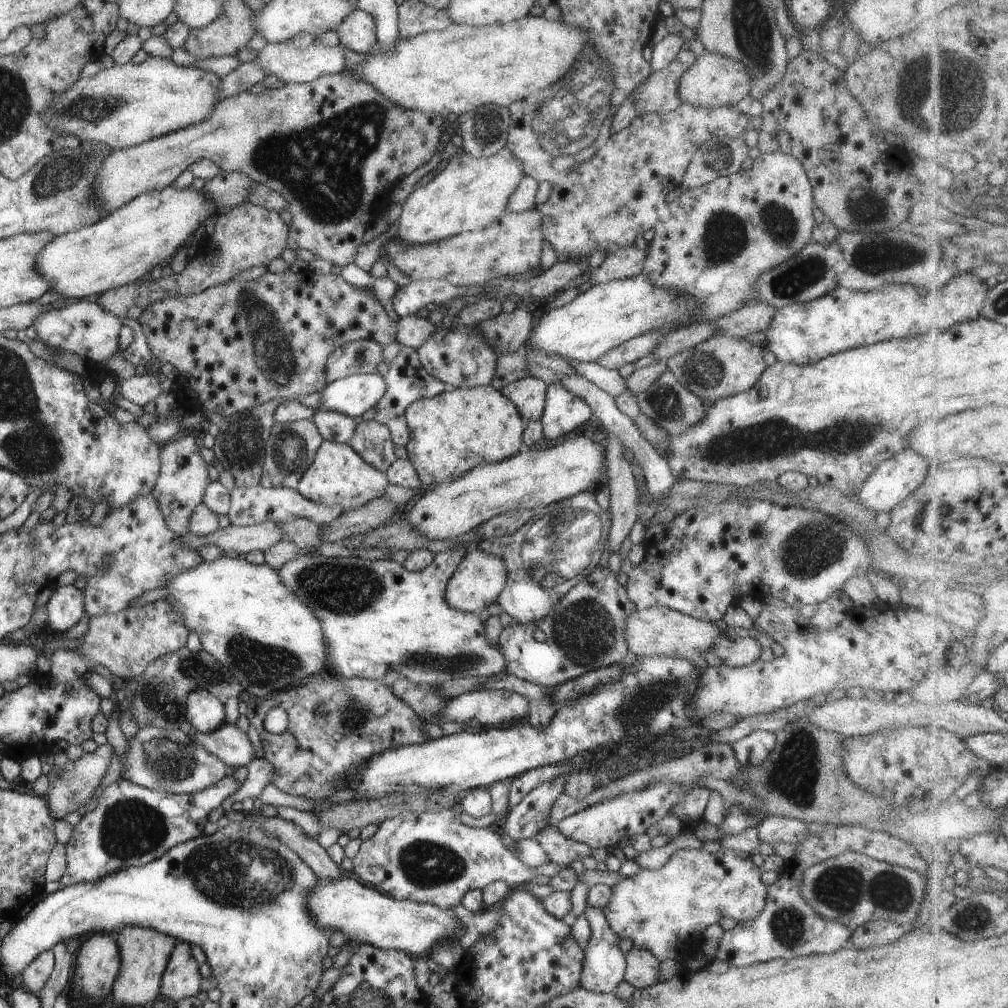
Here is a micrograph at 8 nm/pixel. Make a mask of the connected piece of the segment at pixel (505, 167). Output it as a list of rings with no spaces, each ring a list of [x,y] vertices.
[[[508,153],[481,158],[453,157],[439,174],[431,178],[431,182],[413,189],[401,202],[394,236],[407,244],[429,244],[459,233],[481,230],[505,214],[507,198],[523,176],[521,162]]]

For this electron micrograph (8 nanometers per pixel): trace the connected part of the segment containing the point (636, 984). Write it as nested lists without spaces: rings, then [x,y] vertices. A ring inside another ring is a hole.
[[[631,947],[624,955],[623,980],[635,989],[651,986],[657,981],[659,974],[659,963],[648,950]]]

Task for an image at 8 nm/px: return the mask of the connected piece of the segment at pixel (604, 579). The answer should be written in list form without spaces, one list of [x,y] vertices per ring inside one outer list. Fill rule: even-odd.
[[[595,566],[581,582],[571,586],[541,620],[531,624],[511,622],[501,629],[496,644],[501,650],[501,656],[505,658],[507,674],[523,682],[553,688],[562,682],[584,676],[597,666],[621,662],[629,654],[625,644],[625,618],[635,609],[627,598],[625,587],[615,580],[615,574],[607,566]]]

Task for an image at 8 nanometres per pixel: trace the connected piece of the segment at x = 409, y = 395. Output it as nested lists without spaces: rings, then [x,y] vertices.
[[[401,344],[399,354],[385,365],[383,380],[387,384],[385,394],[369,410],[361,415],[363,421],[374,420],[385,424],[391,435],[391,442],[397,446],[405,446],[409,438],[404,412],[407,406],[420,398],[429,398],[445,391],[453,390],[454,386],[445,384],[437,378],[429,376],[421,366],[417,351],[414,346]]]

